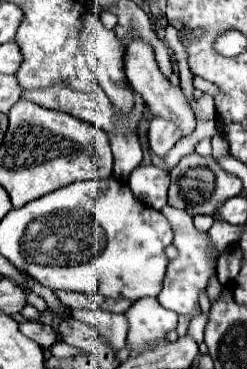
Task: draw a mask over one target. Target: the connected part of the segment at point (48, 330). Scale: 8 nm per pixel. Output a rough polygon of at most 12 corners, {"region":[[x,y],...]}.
{"region":[[22,321],[20,331],[48,349],[56,341],[50,325]]}

